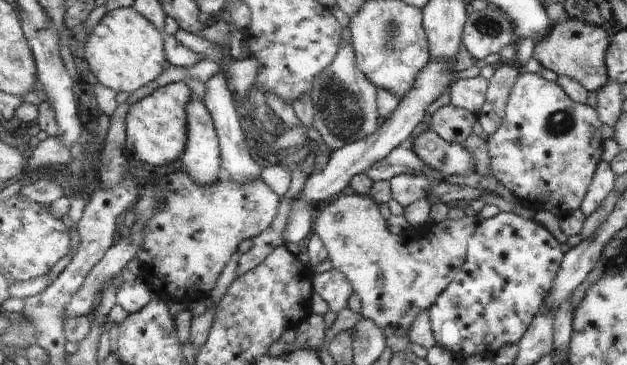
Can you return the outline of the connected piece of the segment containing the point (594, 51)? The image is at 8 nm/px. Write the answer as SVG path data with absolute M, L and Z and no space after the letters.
M568 17L563 22L554 22L547 38L534 44L533 57L556 76L567 76L579 82L587 92L595 92L609 80L605 61L609 45L602 26Z

